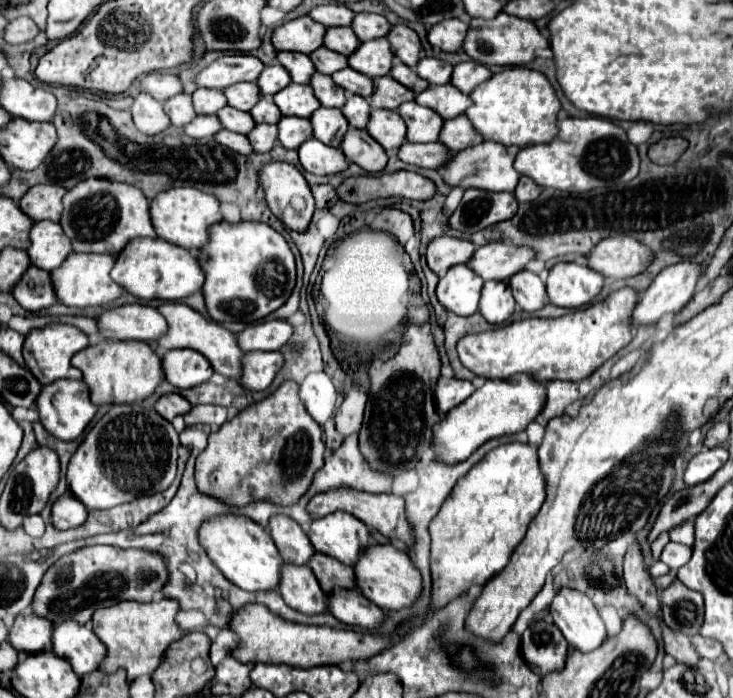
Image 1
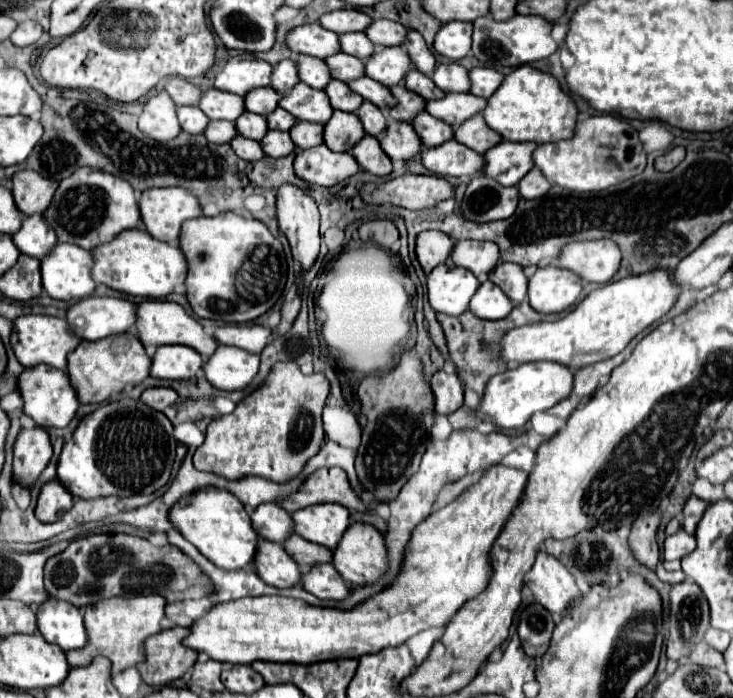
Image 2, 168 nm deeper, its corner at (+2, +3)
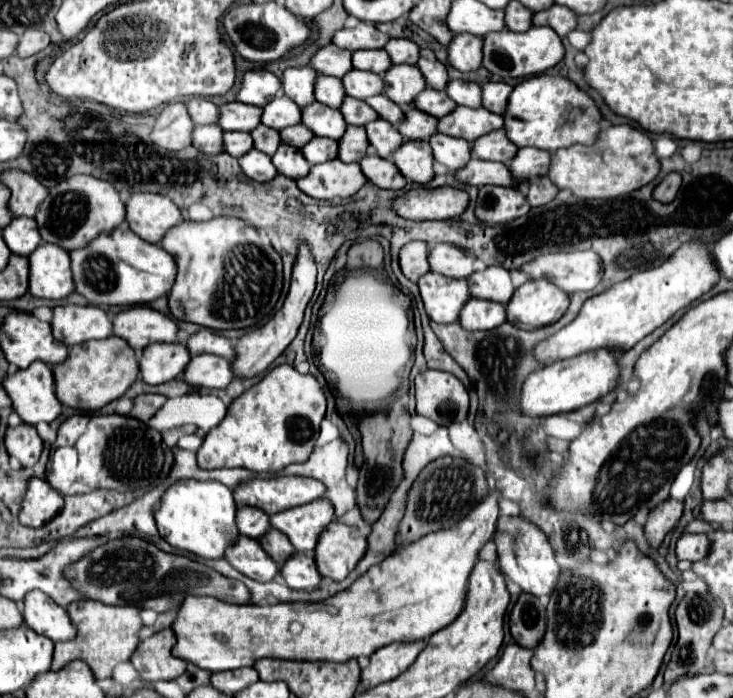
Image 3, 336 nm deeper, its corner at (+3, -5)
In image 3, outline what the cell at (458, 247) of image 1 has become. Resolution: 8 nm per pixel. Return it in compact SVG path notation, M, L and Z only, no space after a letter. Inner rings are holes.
M410 241L400 249L398 263L400 263L400 269L406 279L416 283L422 275L426 275L430 271L426 253L428 253L428 245L424 241Z

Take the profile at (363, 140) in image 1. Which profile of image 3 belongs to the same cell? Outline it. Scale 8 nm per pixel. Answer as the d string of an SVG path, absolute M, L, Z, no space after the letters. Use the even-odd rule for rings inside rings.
M366 155L360 161L360 167L362 167L364 175L368 177L368 181L372 181L380 189L400 191L408 183L408 179L398 171L398 167L394 167L392 161L382 159L378 155Z

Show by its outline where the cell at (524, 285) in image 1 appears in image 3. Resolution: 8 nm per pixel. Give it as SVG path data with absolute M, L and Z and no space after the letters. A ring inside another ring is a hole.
M486 267L484 271L476 271L468 279L468 287L470 297L490 299L498 303L508 303L516 289L510 281L510 273L504 267Z

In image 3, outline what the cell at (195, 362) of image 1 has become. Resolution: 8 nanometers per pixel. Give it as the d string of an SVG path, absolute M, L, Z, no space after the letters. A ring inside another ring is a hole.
M150 343L140 359L140 373L148 385L160 385L182 375L190 361L186 345L180 343Z

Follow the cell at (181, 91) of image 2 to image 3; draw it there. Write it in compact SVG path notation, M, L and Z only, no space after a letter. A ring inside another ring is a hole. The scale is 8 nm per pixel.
M192 97L190 101L186 101L186 107L196 125L218 123L218 107L212 101L202 97Z

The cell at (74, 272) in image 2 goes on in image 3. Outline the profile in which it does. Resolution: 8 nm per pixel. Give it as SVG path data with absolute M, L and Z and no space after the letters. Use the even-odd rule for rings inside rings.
M48 243L38 245L30 261L30 293L42 299L64 299L74 291L70 255L62 247L50 247Z

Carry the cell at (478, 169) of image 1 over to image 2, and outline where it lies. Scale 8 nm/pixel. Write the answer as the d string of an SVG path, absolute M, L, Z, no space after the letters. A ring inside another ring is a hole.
M497 143L495 147L483 153L485 165L481 175L491 175L491 179L503 185L517 185L533 167L531 153L535 147L535 143Z

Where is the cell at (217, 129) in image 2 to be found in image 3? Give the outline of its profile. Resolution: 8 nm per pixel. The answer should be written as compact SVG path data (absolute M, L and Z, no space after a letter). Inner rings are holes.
M240 131L224 133L224 151L230 153L232 157L242 157L252 147L254 147L254 141L250 139L250 133L240 133Z

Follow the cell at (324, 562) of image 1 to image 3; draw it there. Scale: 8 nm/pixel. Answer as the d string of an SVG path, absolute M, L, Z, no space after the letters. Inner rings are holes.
M272 529L270 535L266 535L266 539L258 539L262 543L262 549L276 561L276 563L284 563L292 553L294 547L288 541L286 535L282 535L278 529Z

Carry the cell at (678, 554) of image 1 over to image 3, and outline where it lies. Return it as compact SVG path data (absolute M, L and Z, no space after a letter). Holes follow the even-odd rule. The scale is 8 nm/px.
M684 533L676 545L678 559L698 561L710 551L710 537L704 533Z

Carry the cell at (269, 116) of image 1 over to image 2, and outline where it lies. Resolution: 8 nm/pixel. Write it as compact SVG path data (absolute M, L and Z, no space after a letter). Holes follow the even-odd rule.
M277 107L275 111L271 111L271 115L265 115L269 129L281 129L281 131L289 131L291 123L295 123L295 117L287 111L283 111L281 107Z

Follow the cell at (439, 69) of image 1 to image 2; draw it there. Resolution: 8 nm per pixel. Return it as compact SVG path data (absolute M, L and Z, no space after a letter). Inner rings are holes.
M441 63L441 65L437 65L435 71L433 71L433 75L431 75L431 79L445 93L449 93L449 91L461 91L461 93L465 93L465 91L469 91L467 69L461 67L461 65L457 65L457 63L449 63L449 65Z

